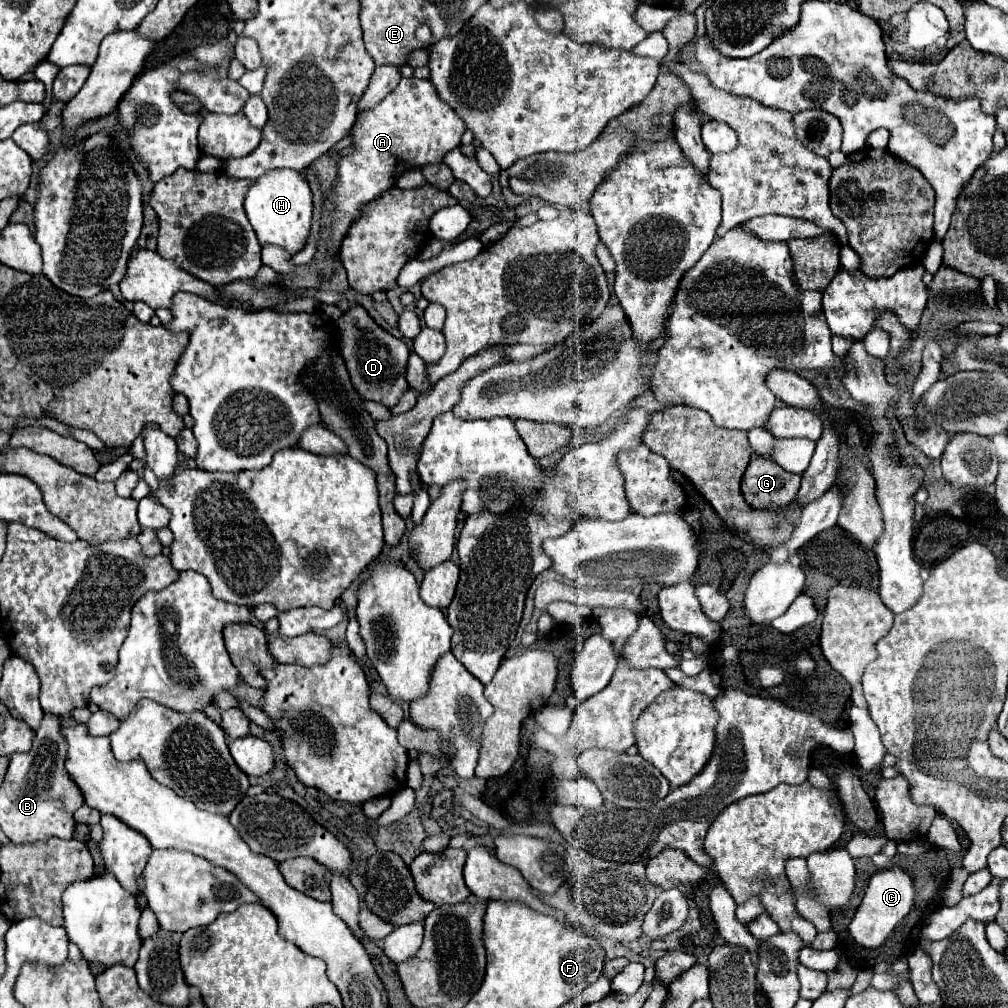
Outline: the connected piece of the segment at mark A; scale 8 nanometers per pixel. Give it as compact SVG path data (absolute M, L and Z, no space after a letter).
M401 78L393 92L389 92L373 110L359 116L349 134L357 152L341 156L337 162L339 180L335 186L331 242L341 244L351 222L359 216L361 206L393 188L401 172L425 166L429 162L441 162L451 148L461 144L463 132L465 122L437 96L437 90L429 80Z

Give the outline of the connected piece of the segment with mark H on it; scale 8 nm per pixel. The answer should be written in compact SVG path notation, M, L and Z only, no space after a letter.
M287 168L269 170L267 174L259 176L257 182L249 188L245 198L245 212L261 246L273 244L285 248L289 254L297 254L305 248L307 238L311 234L313 216L311 188L297 170Z

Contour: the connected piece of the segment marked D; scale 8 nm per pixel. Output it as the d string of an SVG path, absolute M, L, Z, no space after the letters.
M361 306L349 308L349 312L345 312L337 320L337 326L341 330L341 354L359 396L363 396L363 400L379 402L385 408L393 408L409 388L405 380L409 348L405 346L405 342L401 338L393 338L389 332L377 326Z

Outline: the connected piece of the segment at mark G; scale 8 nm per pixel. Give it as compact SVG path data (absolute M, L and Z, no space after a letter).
M761 456L753 458L741 482L745 502L753 508L787 506L799 492L801 476L783 470L777 462Z

